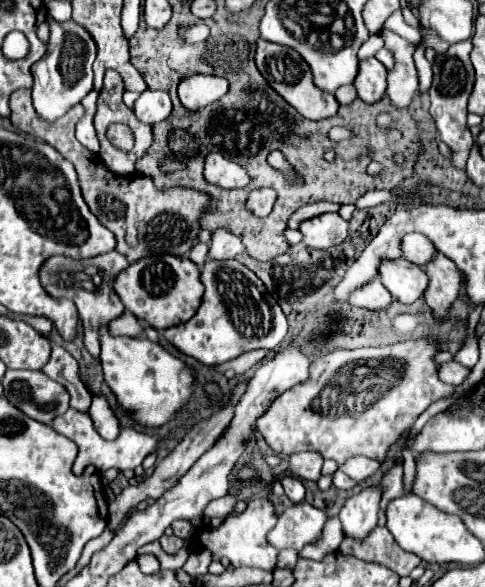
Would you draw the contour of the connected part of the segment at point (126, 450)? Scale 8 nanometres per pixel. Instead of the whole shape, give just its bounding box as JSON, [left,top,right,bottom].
[52,408,156,476]

